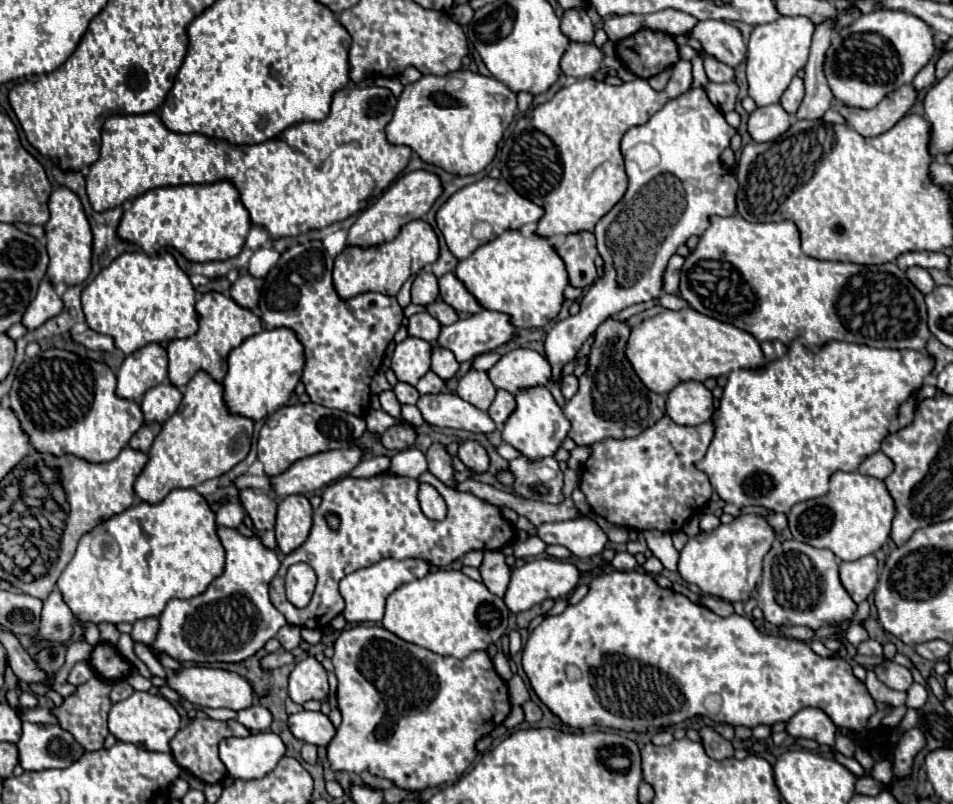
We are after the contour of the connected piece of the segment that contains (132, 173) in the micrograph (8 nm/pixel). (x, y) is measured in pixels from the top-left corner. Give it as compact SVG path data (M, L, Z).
M354 85L352 89L344 87L340 91L334 93L332 97L332 109L330 109L330 115L322 121L304 121L304 123L296 123L292 127L286 129L284 135L276 137L276 139L268 139L264 143L256 143L256 145L230 145L228 141L224 139L210 139L202 133L188 133L188 135L182 135L182 133L174 133L170 129L164 127L164 123L160 121L160 117L156 113L144 113L144 115L114 115L110 119L106 119L104 123L104 129L102 129L102 147L100 147L100 159L96 163L90 165L90 171L86 175L86 193L88 193L88 199L90 199L90 205L94 207L94 211L108 211L108 209L114 209L118 205L122 205L124 201L128 199L136 199L140 193L148 191L148 189L154 189L154 187L166 187L166 185L182 185L182 183L210 183L210 181L216 181L216 179L234 179L240 183L240 195L242 195L242 203L244 207L248 209L250 213L250 219L254 225L262 225L272 237L294 237L298 233L304 233L304 231L310 231L310 229L322 229L322 227L328 227L336 221L344 221L348 219L350 215L358 213L364 209L366 205L366 199L378 191L384 191L396 177L398 173L408 165L410 161L410 155L412 155L412 149L406 147L406 145L392 145L388 143L386 139L386 133L384 133L384 127L388 125L388 121L392 119L392 111L394 111L394 105L396 105L396 97L392 95L390 89L384 89L384 87L378 87L378 85Z

